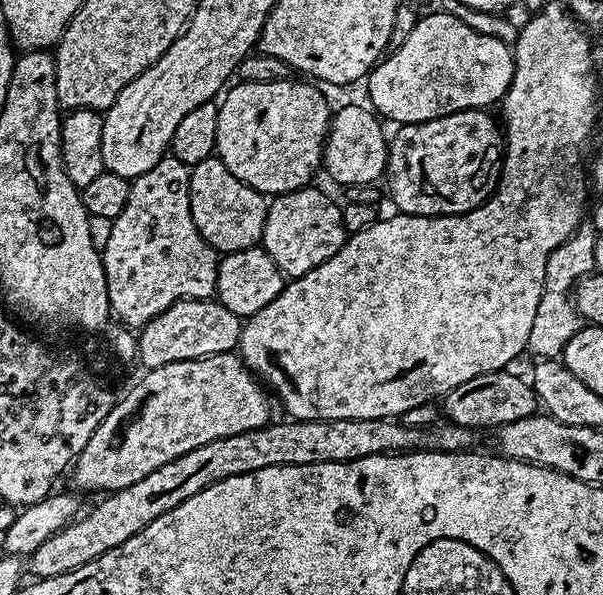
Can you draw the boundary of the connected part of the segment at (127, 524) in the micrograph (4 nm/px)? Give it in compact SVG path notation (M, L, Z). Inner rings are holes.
M389 417L331 421L285 420L275 420L263 429L244 431L240 435L204 443L204 447L196 447L196 451L188 451L188 455L180 455L180 459L172 459L172 463L156 467L156 471L152 471L152 475L144 475L140 483L105 494L99 500L102 502L91 513L83 512L63 529L56 531L52 539L44 539L44 543L36 547L36 551L28 559L29 572L31 569L35 573L33 576L41 579L64 575L84 567L84 563L120 547L120 543L144 531L148 523L160 521L162 515L172 511L172 507L180 507L184 499L192 499L192 495L204 491L204 487L212 487L212 483L220 483L236 475L248 475L264 467L340 463L381 453L393 455L418 450L464 453L475 448L475 430L449 423L437 423L417 429L408 427L400 419Z

